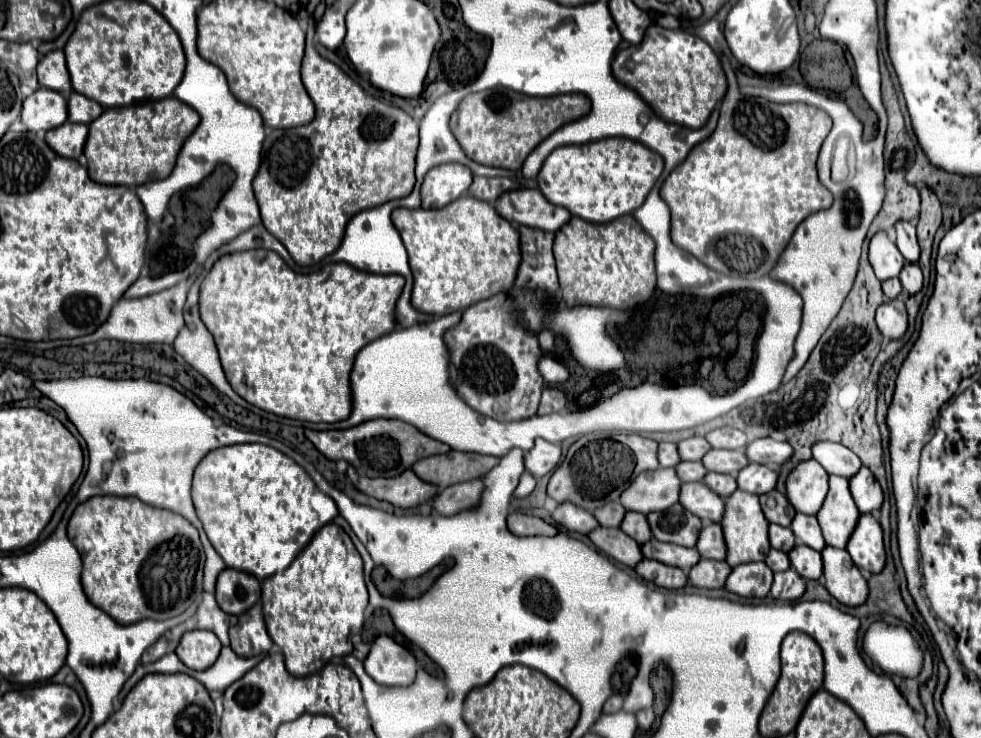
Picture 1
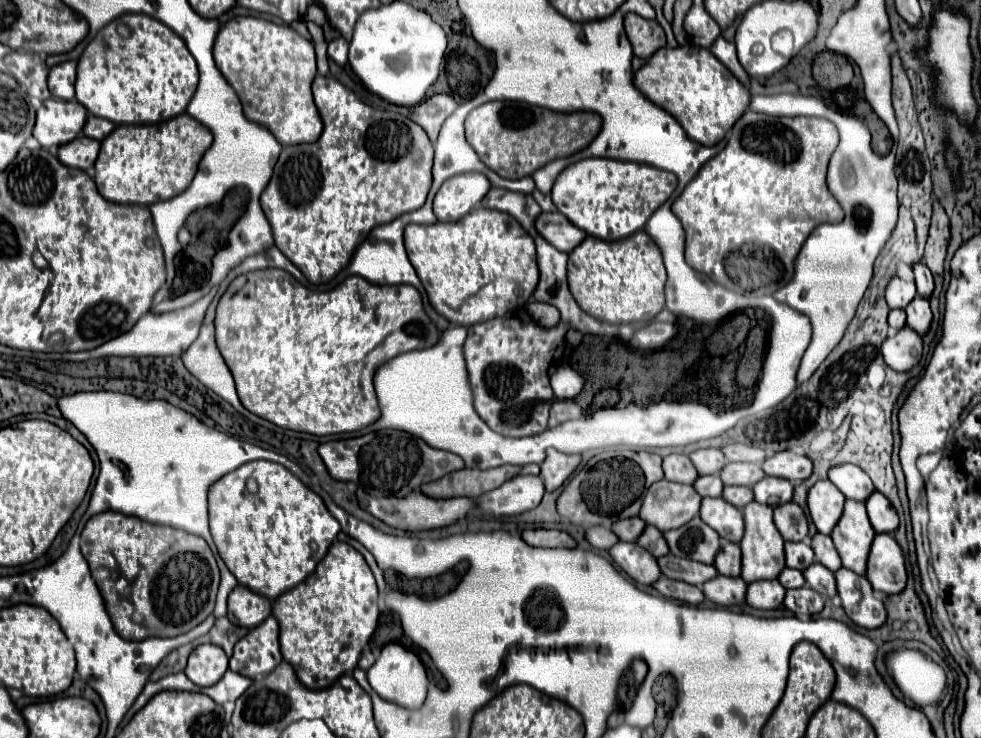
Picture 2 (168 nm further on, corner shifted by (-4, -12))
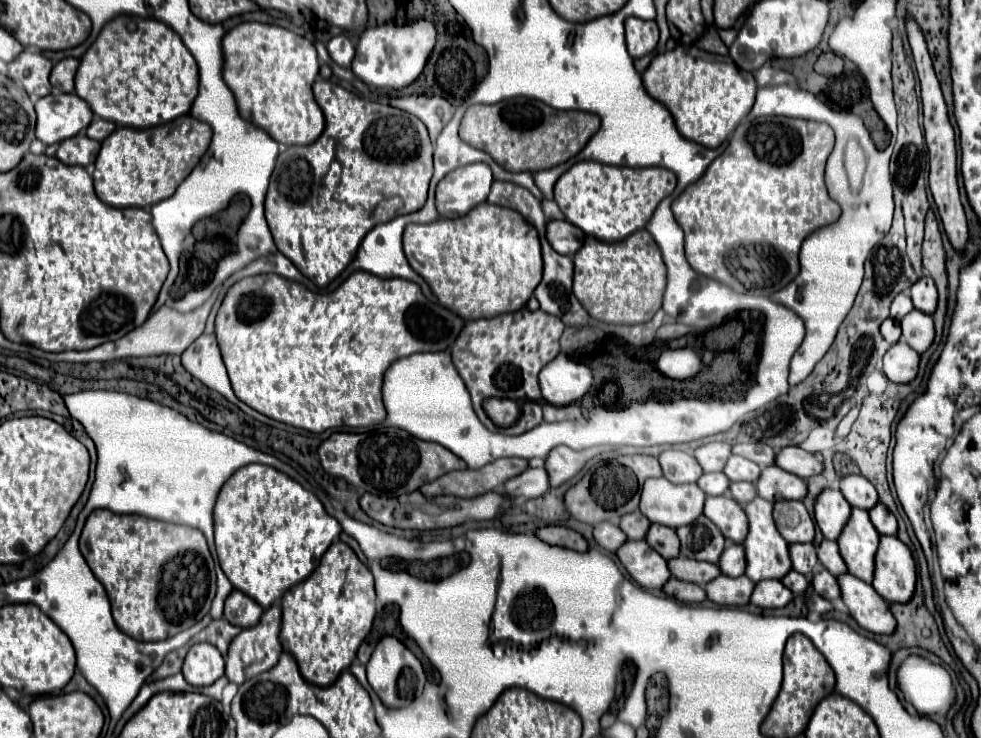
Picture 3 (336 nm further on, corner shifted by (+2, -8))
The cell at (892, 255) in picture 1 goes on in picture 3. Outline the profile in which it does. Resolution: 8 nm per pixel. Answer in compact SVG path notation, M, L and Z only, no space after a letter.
M901 292L901 294L897 294L897 296L893 298L893 302L891 302L891 318L893 318L893 320L901 320L905 314L911 312L911 308L913 308L911 298L909 298L905 292Z

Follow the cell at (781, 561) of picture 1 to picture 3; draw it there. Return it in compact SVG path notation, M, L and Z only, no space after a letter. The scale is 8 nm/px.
M791 570L789 574L785 574L785 576L781 578L781 582L783 582L793 594L803 594L805 588L809 586L809 580L807 580L803 574L795 572L795 570Z

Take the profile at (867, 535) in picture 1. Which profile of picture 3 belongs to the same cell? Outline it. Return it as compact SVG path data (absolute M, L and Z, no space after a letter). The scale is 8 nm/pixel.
M881 536L875 554L873 588L887 602L905 602L913 596L917 580L915 560L897 536Z

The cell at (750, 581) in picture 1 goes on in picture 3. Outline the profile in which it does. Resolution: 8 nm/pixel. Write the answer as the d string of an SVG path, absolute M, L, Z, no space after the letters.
M761 580L755 584L755 590L751 594L751 604L761 608L781 608L789 604L793 598L793 592L785 588L779 580Z

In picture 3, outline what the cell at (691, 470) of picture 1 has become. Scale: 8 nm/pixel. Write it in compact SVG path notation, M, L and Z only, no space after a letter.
M715 472L715 474L703 474L697 480L697 486L707 494L707 496L721 496L727 492L729 488L729 480L723 472Z

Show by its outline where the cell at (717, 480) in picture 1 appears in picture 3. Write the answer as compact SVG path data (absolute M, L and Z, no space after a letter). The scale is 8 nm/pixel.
M731 482L729 496L733 500L737 500L741 506L745 506L747 502L751 502L757 496L757 490L755 490L755 484L751 484L751 482Z

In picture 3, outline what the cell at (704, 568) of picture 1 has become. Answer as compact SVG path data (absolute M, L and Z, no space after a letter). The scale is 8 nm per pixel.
M721 574L705 586L705 592L707 598L719 606L745 606L749 602L753 586L755 582L751 582L747 576L731 578Z

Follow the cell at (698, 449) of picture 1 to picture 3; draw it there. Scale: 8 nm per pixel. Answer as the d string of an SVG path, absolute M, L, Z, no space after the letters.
M709 442L699 446L693 456L701 464L703 472L721 472L731 456L731 446L725 442Z

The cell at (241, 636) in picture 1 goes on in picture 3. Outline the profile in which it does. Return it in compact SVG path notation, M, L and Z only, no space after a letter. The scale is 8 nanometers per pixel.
M273 604L269 606L259 624L253 626L253 628L245 628L243 632L239 632L231 646L229 646L229 654L227 654L227 660L225 660L225 676L233 682L233 684L243 684L245 680L273 668L279 660L279 654L283 652L281 644L279 644L279 626L281 626L281 606L279 604Z

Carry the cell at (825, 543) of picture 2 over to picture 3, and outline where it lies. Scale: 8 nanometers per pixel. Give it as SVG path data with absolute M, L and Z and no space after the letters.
M823 540L817 548L817 558L821 560L821 564L833 574L833 576L839 576L839 574L845 574L847 568L845 568L845 562L841 560L841 554L837 550L837 542L833 540Z

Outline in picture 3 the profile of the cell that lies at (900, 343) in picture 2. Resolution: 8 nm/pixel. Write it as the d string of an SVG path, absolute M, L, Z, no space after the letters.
M903 340L889 346L887 354L883 356L883 372L891 382L905 384L917 376L919 370L919 356L909 344Z

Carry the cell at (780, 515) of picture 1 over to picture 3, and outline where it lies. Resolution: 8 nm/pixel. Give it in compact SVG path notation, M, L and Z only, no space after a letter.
M779 500L773 506L773 520L779 534L789 542L811 542L815 524L799 500Z

